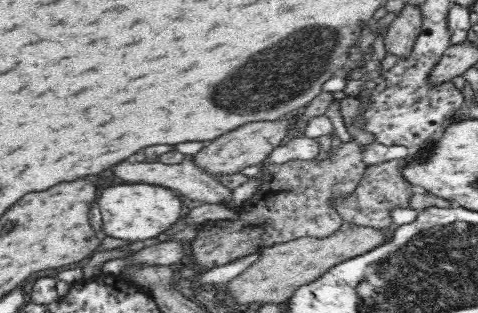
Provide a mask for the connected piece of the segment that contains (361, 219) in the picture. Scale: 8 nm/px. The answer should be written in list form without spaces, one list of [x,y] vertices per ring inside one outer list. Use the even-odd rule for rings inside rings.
[[[401,158],[366,167],[361,181],[357,188],[353,189],[353,193],[343,195],[335,201],[337,213],[345,222],[358,226],[387,228],[392,223],[390,212],[394,207],[409,208],[409,201],[416,190],[405,180],[405,176],[401,175],[401,168],[407,163],[406,158]]]

